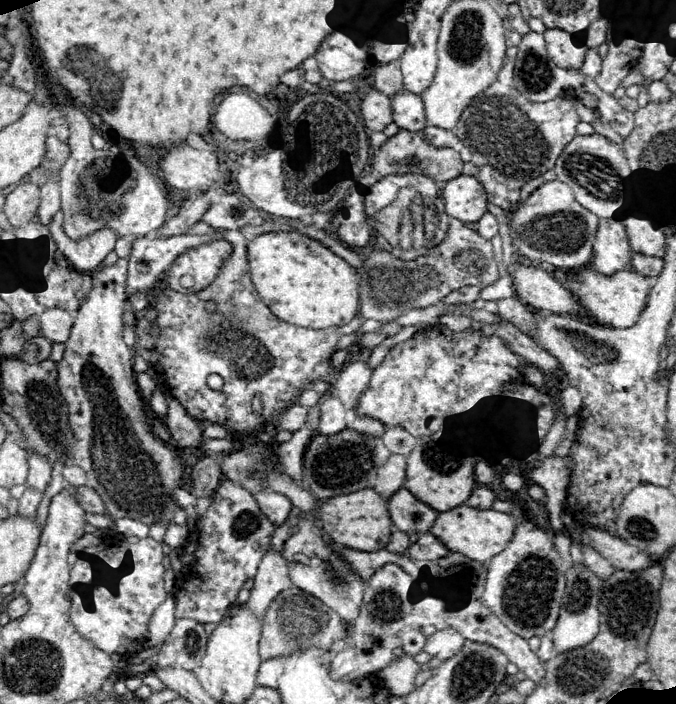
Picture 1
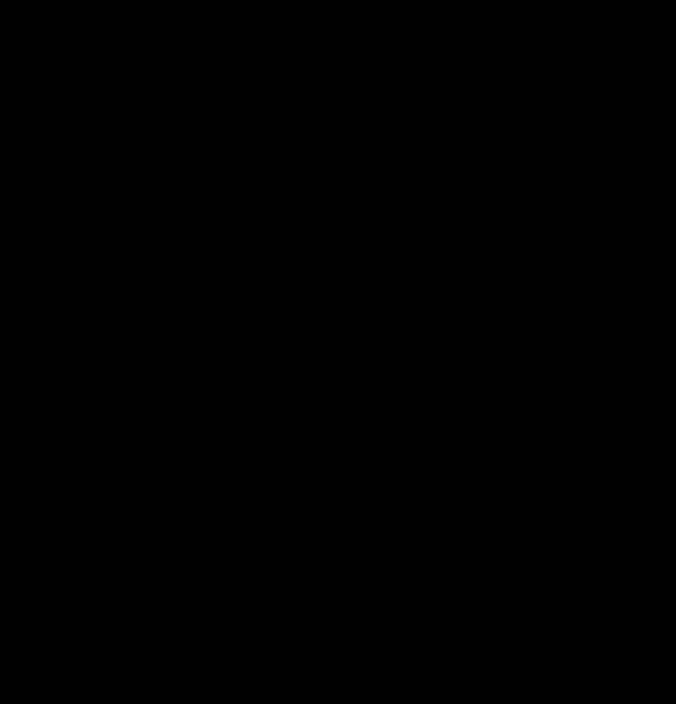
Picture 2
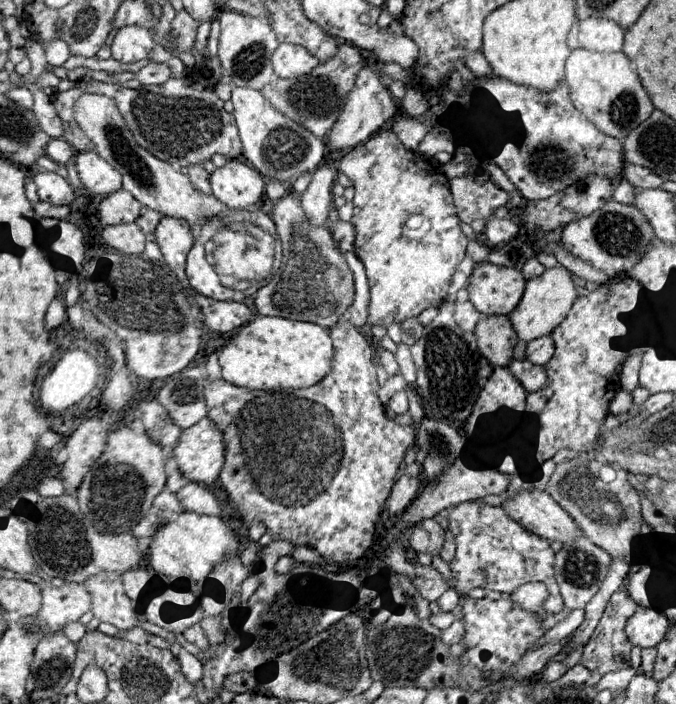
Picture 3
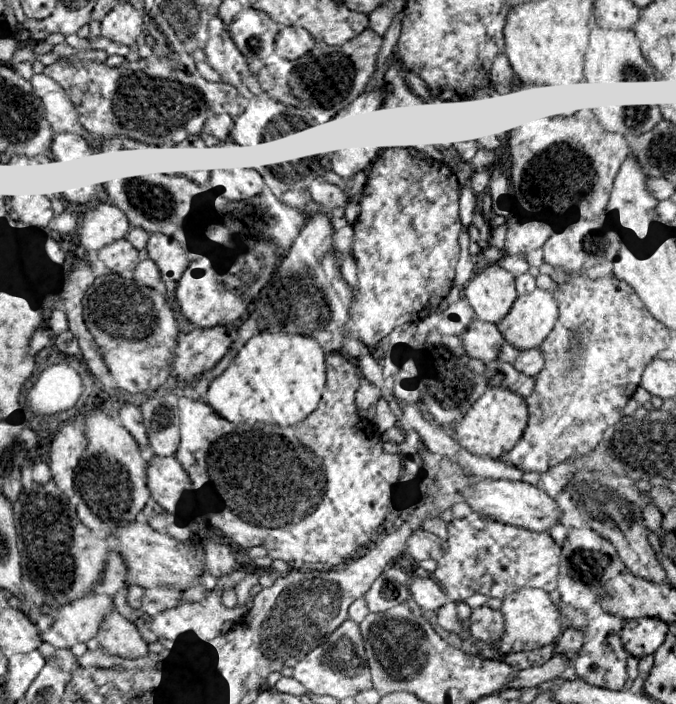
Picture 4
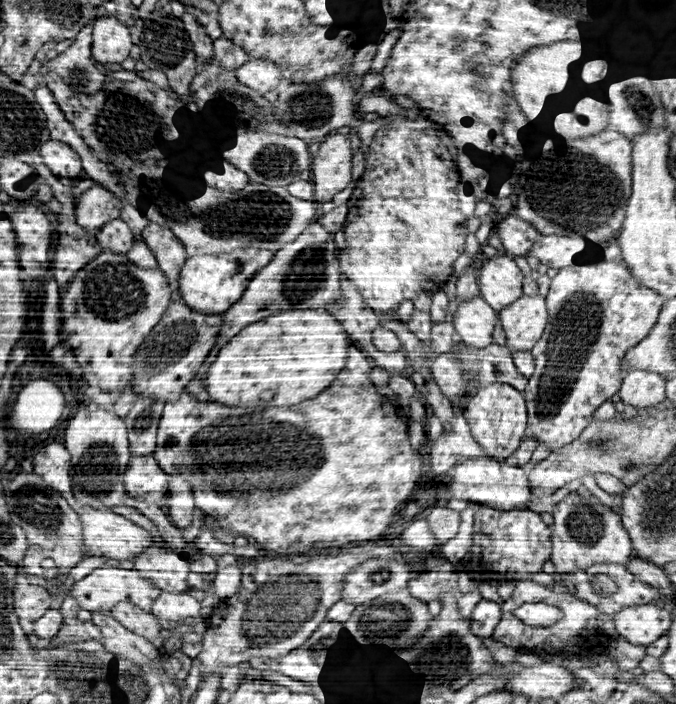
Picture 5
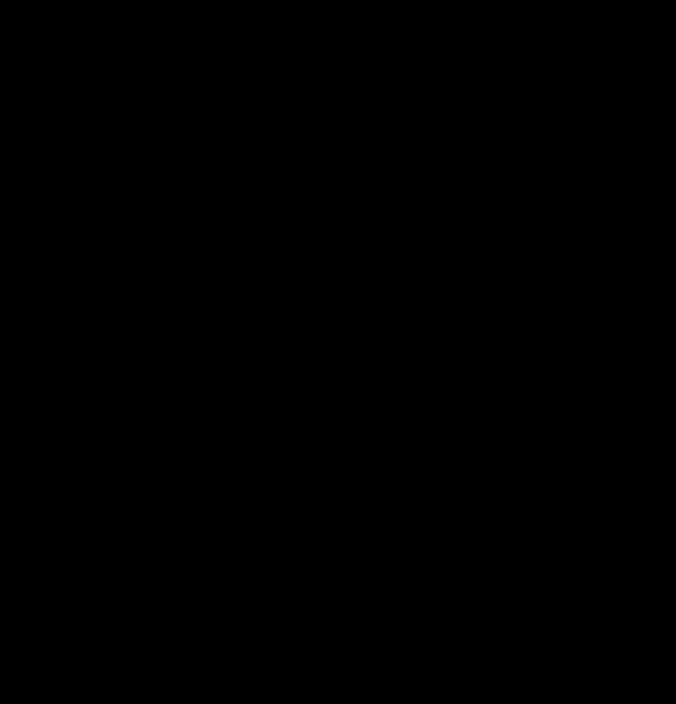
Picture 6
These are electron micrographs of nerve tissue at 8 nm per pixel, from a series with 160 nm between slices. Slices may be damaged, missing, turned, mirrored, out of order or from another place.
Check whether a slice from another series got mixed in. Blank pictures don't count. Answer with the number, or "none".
none

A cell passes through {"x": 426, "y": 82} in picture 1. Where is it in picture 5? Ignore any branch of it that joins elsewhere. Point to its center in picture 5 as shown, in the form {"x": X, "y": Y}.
{"x": 61, "y": 158}

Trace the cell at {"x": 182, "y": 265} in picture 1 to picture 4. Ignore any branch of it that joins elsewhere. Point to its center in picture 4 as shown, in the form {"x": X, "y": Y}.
{"x": 172, "y": 489}

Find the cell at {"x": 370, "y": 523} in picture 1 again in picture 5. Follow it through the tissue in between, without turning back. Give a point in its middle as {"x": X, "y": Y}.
{"x": 499, "y": 421}

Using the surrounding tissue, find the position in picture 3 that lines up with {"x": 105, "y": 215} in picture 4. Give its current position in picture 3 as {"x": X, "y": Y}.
{"x": 111, "y": 199}

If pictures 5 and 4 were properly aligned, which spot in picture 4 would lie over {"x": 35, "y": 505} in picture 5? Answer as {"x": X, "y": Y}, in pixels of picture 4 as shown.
{"x": 36, "y": 503}

